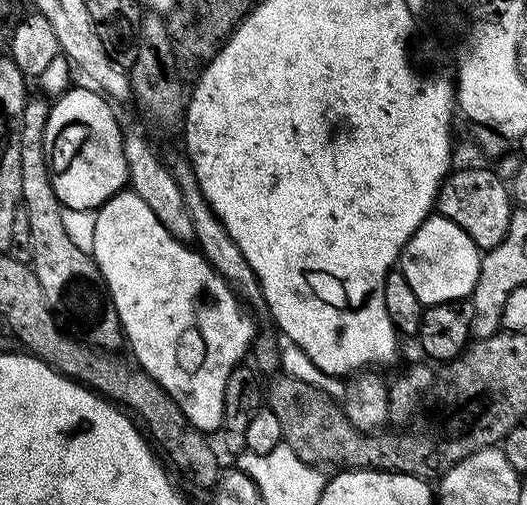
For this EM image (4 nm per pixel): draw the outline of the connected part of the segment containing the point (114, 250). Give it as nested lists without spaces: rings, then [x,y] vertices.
[[[122,192],[113,198],[109,198],[96,211],[96,215],[95,248],[91,253],[93,259],[97,262],[97,266],[101,270],[101,275],[105,278],[106,284],[109,285],[113,303],[119,312],[121,329],[125,331],[125,342],[127,346],[133,349],[134,355],[132,354],[132,357],[135,359],[136,365],[146,370],[146,372],[173,397],[175,404],[179,404],[179,408],[183,408],[187,420],[191,420],[191,424],[195,424],[195,428],[206,432],[212,432],[212,430],[215,430],[215,432],[220,431],[221,421],[223,420],[223,404],[225,403],[227,376],[231,376],[233,369],[246,361],[245,353],[247,353],[248,350],[250,353],[251,347],[255,342],[253,318],[248,314],[250,311],[243,305],[242,299],[237,297],[237,291],[225,283],[223,276],[219,276],[219,272],[215,267],[196,249],[190,248],[186,243],[179,241],[178,238],[173,238],[171,232],[167,232],[167,228],[163,228],[163,224],[159,224],[155,212],[151,212],[151,208],[147,208],[147,204],[143,204],[143,200],[139,200],[137,194]]]

